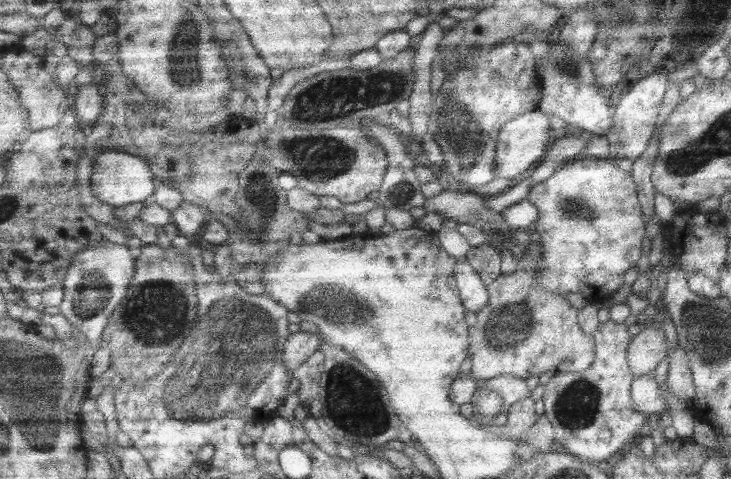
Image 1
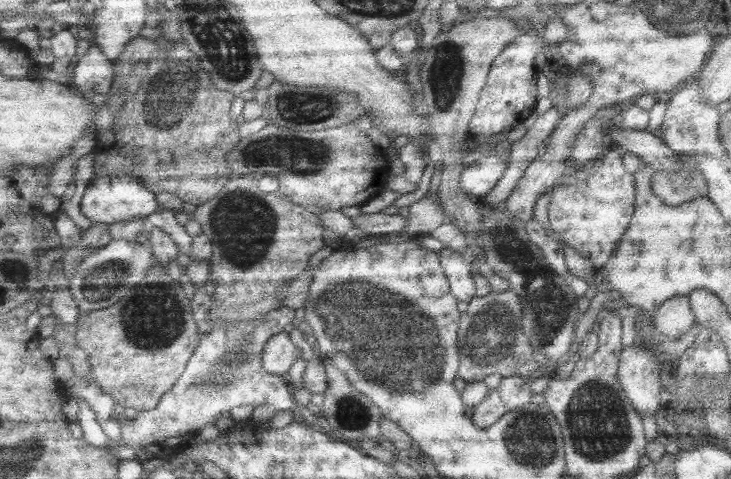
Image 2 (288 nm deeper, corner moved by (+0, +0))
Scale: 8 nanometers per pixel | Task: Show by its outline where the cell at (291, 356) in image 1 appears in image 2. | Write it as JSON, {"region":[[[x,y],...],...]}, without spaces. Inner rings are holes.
{"region":[[[289,332],[273,336],[265,348],[265,368],[269,374],[287,376],[291,366],[301,358],[299,348],[293,344]]]}

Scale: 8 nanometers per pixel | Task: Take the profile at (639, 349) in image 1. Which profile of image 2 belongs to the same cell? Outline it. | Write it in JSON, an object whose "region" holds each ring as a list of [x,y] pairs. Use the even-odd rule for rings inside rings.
{"region":[[[635,344],[621,352],[621,368],[617,368],[617,376],[621,376],[621,388],[625,388],[625,396],[633,400],[633,408],[637,408],[639,418],[653,416],[665,404],[665,392],[659,384],[659,362],[651,354],[651,350]]]}

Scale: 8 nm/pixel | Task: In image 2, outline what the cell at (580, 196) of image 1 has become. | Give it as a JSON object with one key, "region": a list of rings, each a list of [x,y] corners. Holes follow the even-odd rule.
{"region":[[[607,150],[601,158],[601,166],[593,168],[587,180],[577,182],[573,186],[559,186],[551,192],[549,202],[549,226],[555,230],[563,240],[563,244],[573,246],[573,250],[589,260],[593,268],[603,268],[619,248],[625,230],[635,214],[635,194],[637,194],[637,180],[625,170],[623,152],[621,150]]]}

